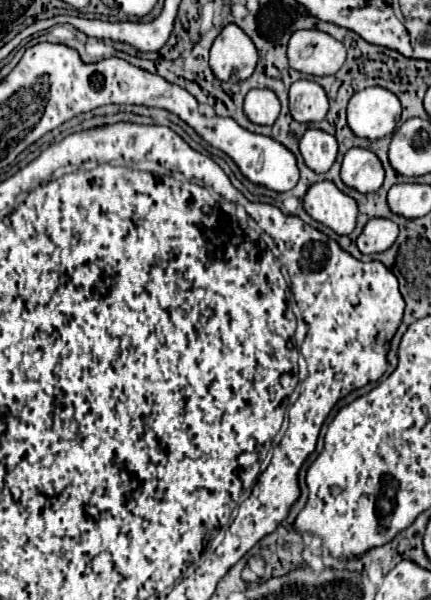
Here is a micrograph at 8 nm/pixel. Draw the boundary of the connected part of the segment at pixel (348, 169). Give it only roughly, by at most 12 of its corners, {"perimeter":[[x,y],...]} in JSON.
{"perimeter":[[363,147],[343,157],[341,179],[361,193],[381,187],[379,157]]}

